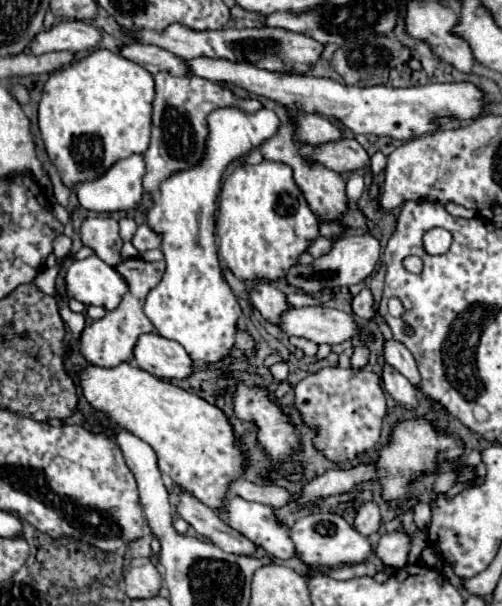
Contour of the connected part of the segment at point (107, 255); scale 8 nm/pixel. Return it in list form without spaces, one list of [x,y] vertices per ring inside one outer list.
[[[106,215],[88,217],[80,227],[80,239],[82,245],[90,247],[104,263],[116,267],[122,261],[120,259],[122,239],[118,233],[118,223],[112,217]]]

